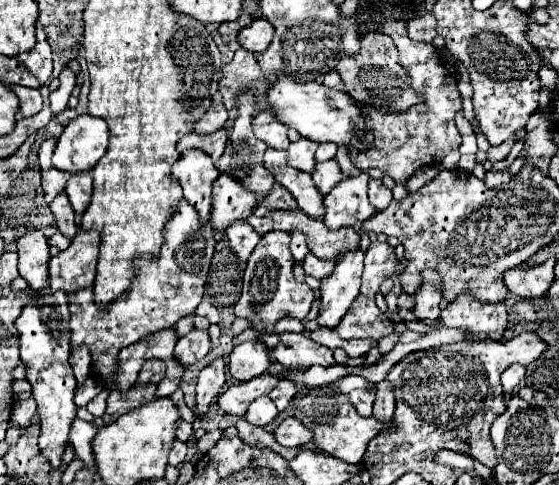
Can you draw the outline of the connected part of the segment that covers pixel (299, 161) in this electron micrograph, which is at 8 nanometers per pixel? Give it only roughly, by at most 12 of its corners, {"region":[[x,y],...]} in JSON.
{"region":[[299,138],[287,148],[289,166],[313,172],[317,142]]}

